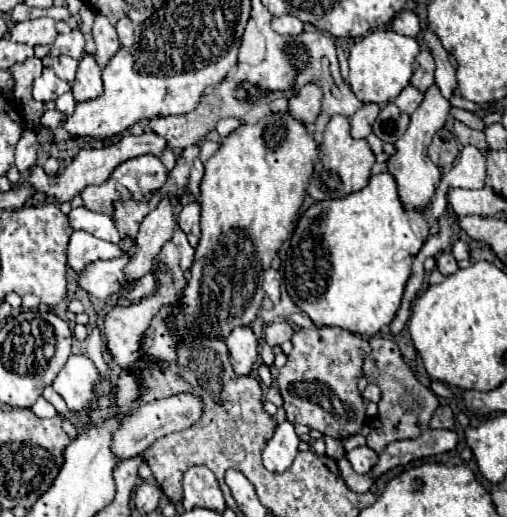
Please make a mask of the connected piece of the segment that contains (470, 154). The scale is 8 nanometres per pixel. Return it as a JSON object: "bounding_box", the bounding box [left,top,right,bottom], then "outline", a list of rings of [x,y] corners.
{"bounding_box":[428,146,486,234],"outline":[[[464,146],[458,158],[458,164],[452,166],[448,172],[444,172],[434,198],[430,202],[430,210],[428,210],[428,222],[430,222],[430,234],[438,232],[438,214],[444,214],[446,208],[446,200],[444,196],[452,190],[452,188],[482,188],[484,186],[484,178],[486,178],[486,158],[484,154],[474,148],[474,146]]]}

